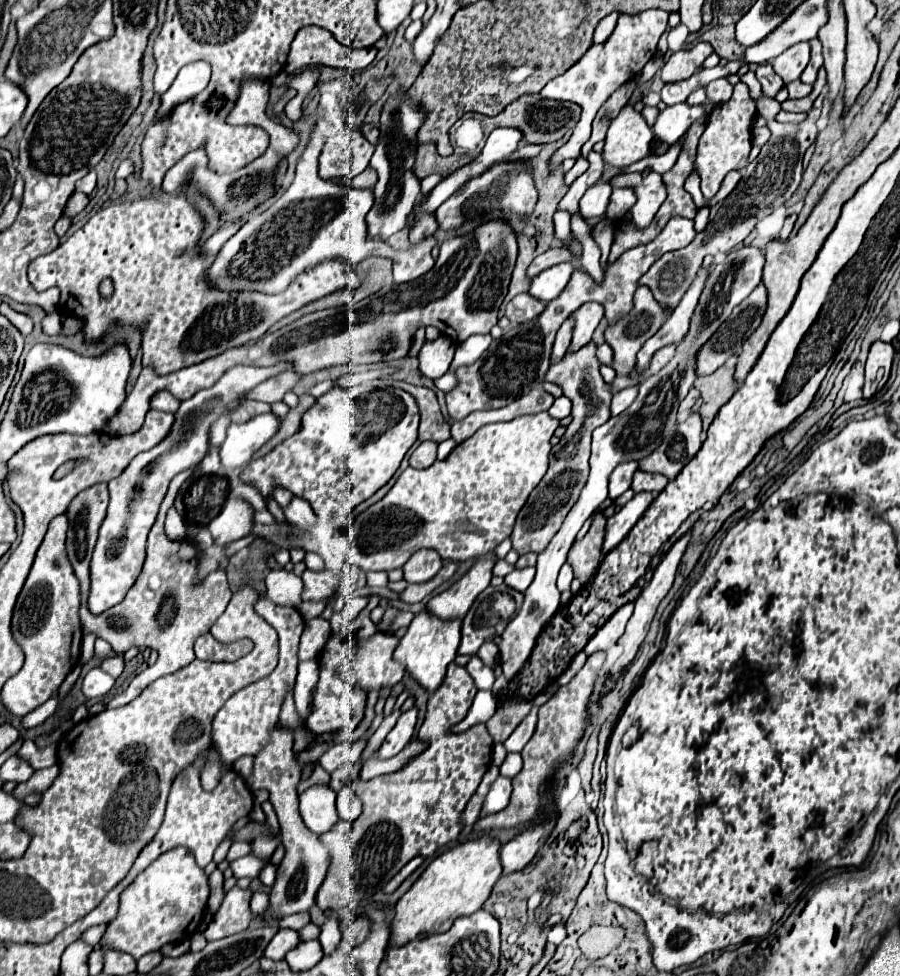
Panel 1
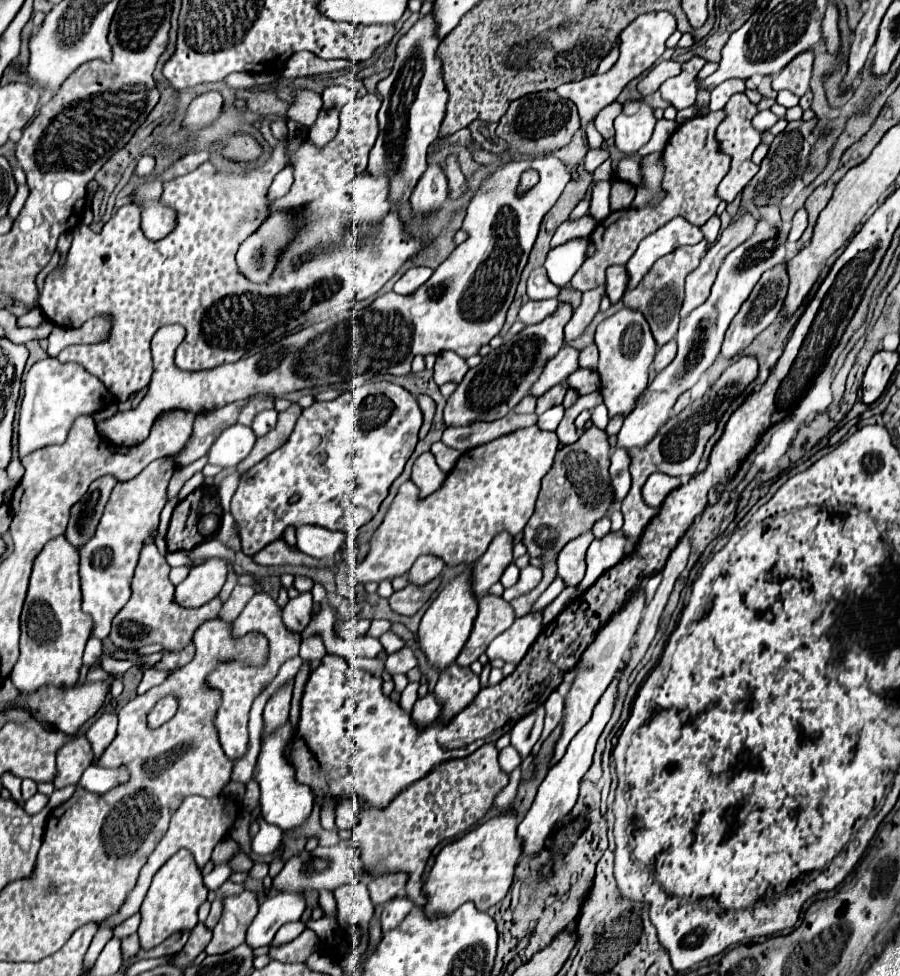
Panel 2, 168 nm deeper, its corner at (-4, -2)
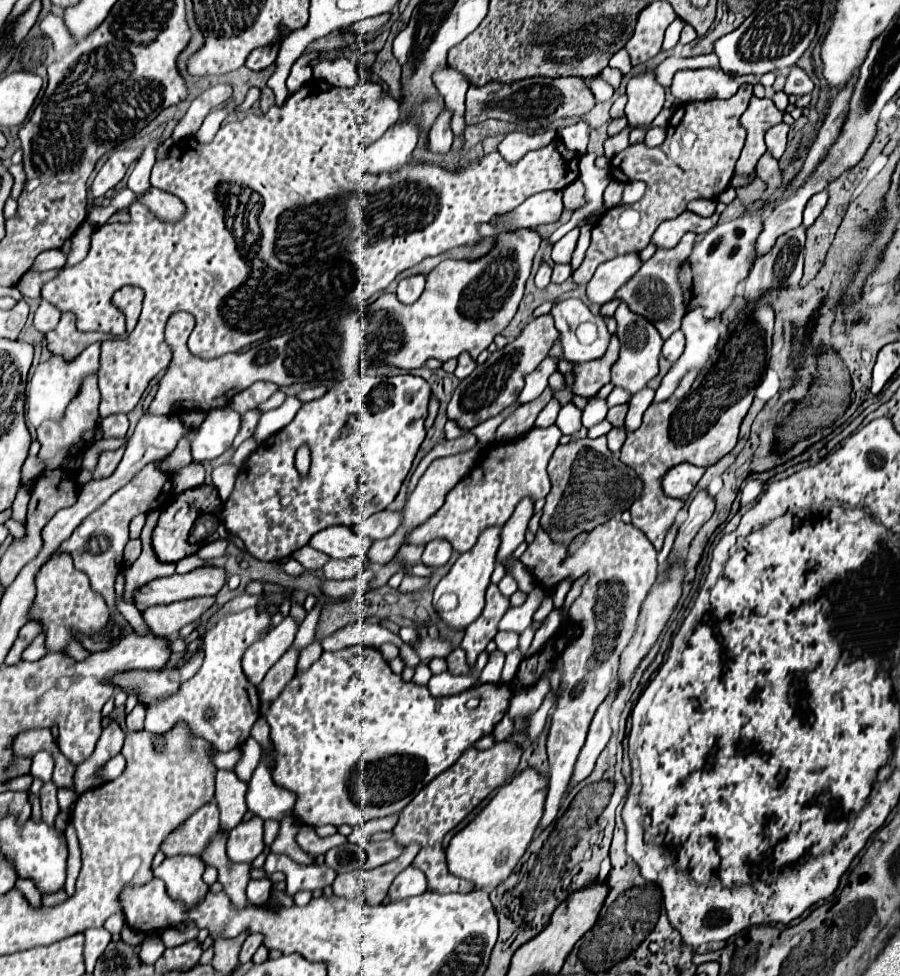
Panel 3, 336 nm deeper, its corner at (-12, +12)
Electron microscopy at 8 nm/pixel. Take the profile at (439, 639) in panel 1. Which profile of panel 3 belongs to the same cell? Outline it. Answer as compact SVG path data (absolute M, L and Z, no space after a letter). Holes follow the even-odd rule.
M489 526L483 530L483 534L479 534L479 540L477 544L469 550L469 552L463 552L457 562L453 564L453 568L449 570L449 574L437 584L435 588L435 598L457 598L455 606L439 606L439 616L451 626L451 628L465 628L467 624L471 624L481 612L483 612L483 606L485 606L485 590L489 586L489 578L491 578L491 572L495 568L495 556L497 556L497 548L499 548L499 534L501 534L501 528L499 526Z

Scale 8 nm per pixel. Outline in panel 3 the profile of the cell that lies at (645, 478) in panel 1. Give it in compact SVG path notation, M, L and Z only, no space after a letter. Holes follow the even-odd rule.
M679 464L665 474L663 492L673 498L689 496L703 474L705 474L705 468L699 468L693 464Z

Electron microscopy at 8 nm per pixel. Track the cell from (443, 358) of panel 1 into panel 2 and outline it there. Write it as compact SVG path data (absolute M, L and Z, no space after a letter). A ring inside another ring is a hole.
M447 350L447 352L441 352L437 356L437 362L435 362L433 370L435 370L435 382L441 386L441 384L451 382L451 380L461 382L461 378L469 370L469 366L465 364L465 360L459 354Z

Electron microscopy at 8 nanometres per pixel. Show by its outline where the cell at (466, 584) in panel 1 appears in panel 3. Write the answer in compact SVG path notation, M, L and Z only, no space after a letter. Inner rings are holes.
M523 498L517 504L513 516L509 518L509 522L501 530L501 546L499 546L499 552L497 552L497 562L511 558L513 550L523 542L529 518L533 516L533 506L535 506L535 502L531 498Z

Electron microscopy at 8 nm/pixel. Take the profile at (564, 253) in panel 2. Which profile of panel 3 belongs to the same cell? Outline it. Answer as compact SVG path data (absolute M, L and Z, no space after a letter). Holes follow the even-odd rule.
M555 264L553 266L553 282L555 284L561 284L561 282L565 282L567 278L571 276L571 266L569 264Z

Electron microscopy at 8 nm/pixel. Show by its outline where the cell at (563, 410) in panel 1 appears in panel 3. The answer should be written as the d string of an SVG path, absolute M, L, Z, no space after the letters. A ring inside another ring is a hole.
M553 398L541 412L539 412L539 416L537 416L537 420L535 420L535 424L533 426L541 426L541 428L547 428L547 426L551 426L551 424L555 424L555 418L557 418L557 414L559 414L559 402Z

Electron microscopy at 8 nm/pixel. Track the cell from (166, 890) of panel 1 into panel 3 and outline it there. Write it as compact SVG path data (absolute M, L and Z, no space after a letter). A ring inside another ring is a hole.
M177 854L165 858L165 862L155 868L155 876L165 882L169 896L183 900L187 906L197 904L207 894L209 886L203 882L205 862L199 856Z

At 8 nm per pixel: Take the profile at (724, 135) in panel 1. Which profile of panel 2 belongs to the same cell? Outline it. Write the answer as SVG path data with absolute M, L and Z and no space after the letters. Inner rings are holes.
M743 92L733 94L733 96L729 98L729 102L725 104L723 112L725 112L725 118L723 118L723 122L719 124L719 128L717 128L717 142L719 142L719 150L721 150L723 154L731 156L731 168L729 168L729 172L725 174L725 178L721 180L721 184L719 184L719 188L717 188L717 196L719 196L721 200L725 200L725 202L731 202L731 200L749 184L749 180L751 180L751 178L757 174L757 170L759 170L759 166L755 166L755 164L751 162L751 154L753 154L753 150L759 146L761 134L759 134L759 131L755 131L751 123L753 117L758 113L758 109L755 108L755 104L749 102L749 98L747 98Z

